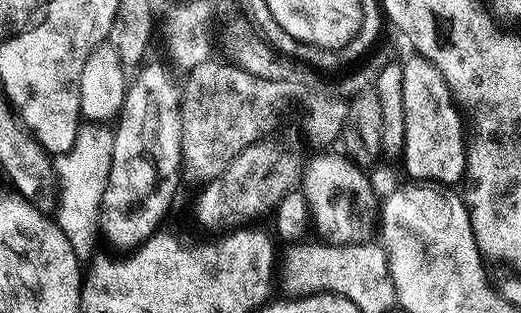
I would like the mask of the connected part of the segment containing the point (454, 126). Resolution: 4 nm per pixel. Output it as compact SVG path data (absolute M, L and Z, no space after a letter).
M413 57L402 63L404 73L404 145L400 152L400 160L406 166L409 177L423 184L458 185L467 174L468 131L462 128L462 115L450 87L440 69L427 59Z

